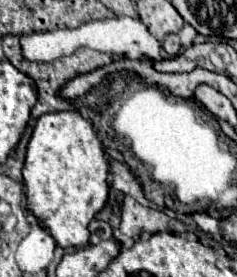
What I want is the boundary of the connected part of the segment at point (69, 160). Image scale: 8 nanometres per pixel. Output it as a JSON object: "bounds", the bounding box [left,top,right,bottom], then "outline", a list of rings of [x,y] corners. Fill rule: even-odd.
{"bounds":[22,110,108,246],"outline":[[[76,110],[40,116],[26,148],[22,178],[30,210],[44,222],[56,244],[86,246],[88,224],[108,200],[108,162],[92,124]]]}

